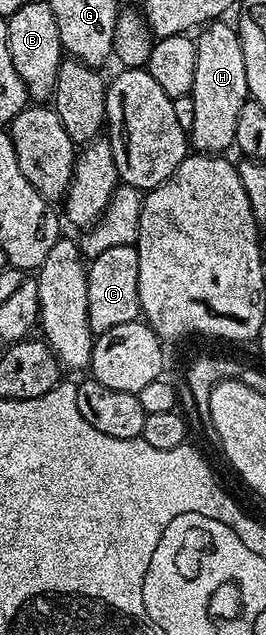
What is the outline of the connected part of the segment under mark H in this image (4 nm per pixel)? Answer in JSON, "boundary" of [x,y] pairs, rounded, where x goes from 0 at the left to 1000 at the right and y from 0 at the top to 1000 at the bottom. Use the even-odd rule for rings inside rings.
{"boundary":[[[853,33],[786,35],[733,55],[737,80],[744,82],[744,107],[729,107],[729,132],[718,151],[729,157],[729,195],[714,206],[714,230],[726,238],[756,243],[838,244],[842,236],[872,236],[887,227],[895,208],[895,176],[910,164],[936,159],[932,134],[925,132],[925,94],[910,88],[910,69],[883,39],[853,41]]]}

